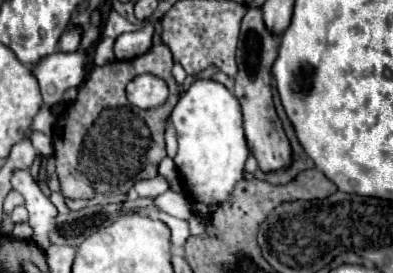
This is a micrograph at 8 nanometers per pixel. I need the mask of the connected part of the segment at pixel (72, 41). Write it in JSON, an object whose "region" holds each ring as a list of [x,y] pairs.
{"region":[[[75,30],[75,32],[71,32],[71,34],[63,34],[61,40],[59,40],[59,48],[61,48],[63,52],[75,50],[75,48],[77,48],[77,42],[79,42],[79,34],[81,34],[81,30]]]}

